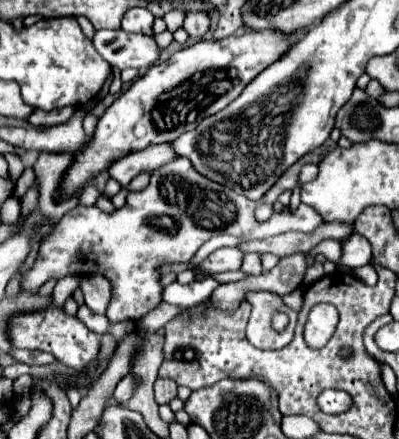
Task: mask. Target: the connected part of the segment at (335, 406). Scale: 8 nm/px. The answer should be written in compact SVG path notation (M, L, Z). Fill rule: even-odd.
M325 390L319 396L319 408L327 414L341 414L351 408L351 398L345 392L339 390Z

